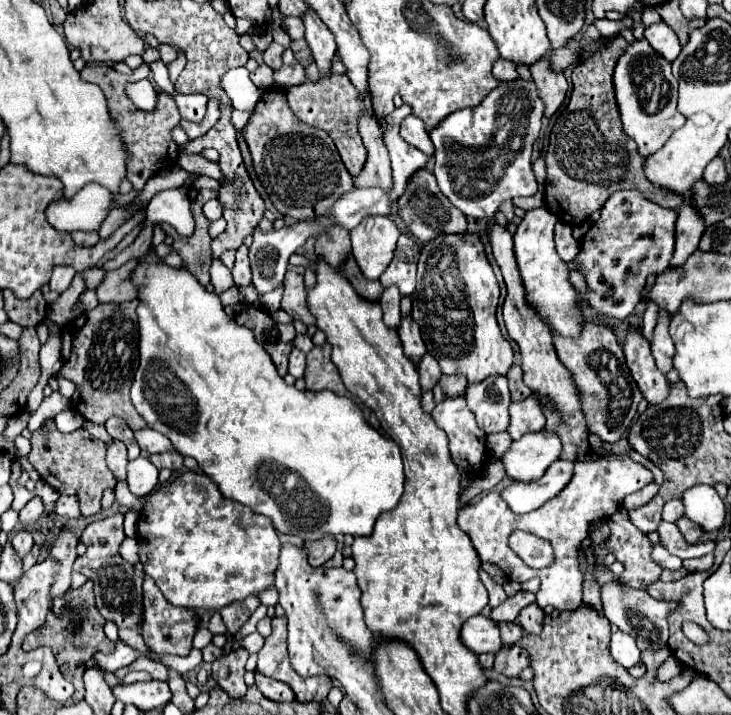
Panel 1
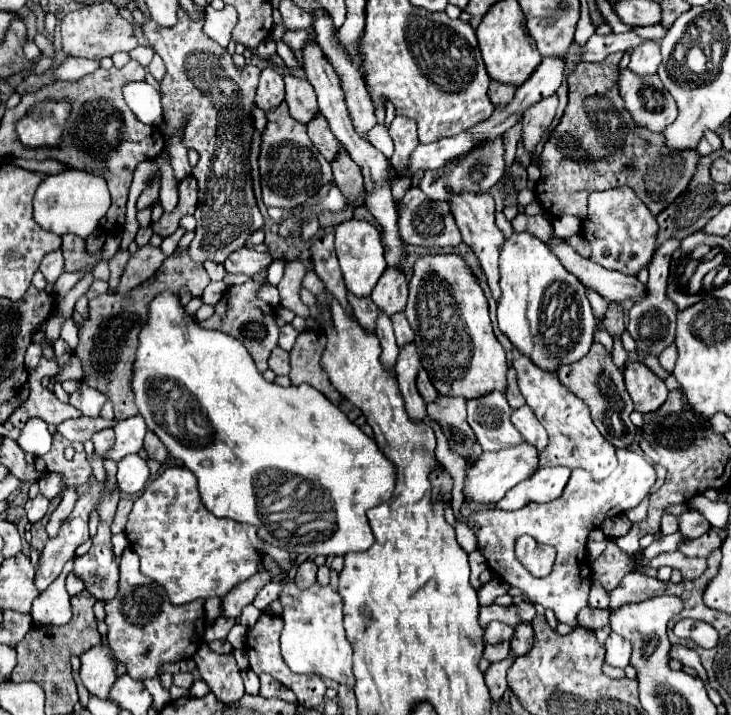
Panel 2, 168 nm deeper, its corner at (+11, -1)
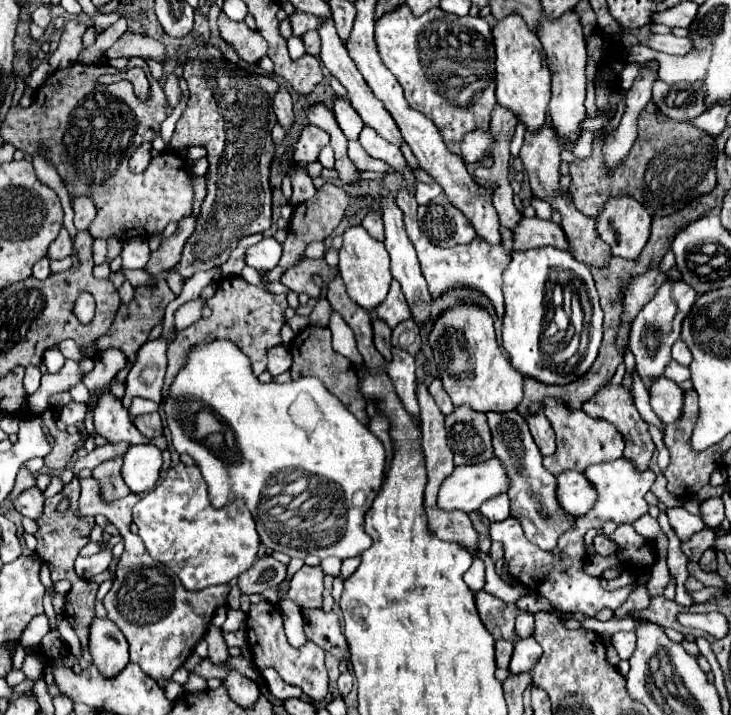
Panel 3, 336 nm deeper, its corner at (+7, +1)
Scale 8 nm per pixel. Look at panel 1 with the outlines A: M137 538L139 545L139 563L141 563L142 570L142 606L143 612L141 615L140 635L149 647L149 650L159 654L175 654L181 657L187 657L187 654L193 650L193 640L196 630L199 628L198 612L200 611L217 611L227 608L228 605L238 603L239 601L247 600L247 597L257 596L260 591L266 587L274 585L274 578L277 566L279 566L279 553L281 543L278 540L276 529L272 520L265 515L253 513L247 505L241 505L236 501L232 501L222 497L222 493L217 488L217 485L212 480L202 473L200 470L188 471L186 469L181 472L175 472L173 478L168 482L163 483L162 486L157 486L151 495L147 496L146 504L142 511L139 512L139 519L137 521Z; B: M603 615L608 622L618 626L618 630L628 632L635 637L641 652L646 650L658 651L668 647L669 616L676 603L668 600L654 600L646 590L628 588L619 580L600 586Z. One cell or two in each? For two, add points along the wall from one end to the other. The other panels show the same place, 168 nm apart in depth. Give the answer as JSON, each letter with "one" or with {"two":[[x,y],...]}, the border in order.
{"A":{"two":[[142,574],[146,573],[154,581],[163,596],[176,607],[187,607],[198,611]]},"B":"one"}

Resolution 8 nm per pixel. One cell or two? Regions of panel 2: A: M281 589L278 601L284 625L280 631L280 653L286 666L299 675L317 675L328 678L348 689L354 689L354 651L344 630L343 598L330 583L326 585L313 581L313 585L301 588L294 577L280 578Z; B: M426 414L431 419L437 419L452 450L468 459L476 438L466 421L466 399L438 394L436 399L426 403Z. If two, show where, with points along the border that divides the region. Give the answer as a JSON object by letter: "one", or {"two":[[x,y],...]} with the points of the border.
{"A":"one","B":"one"}

